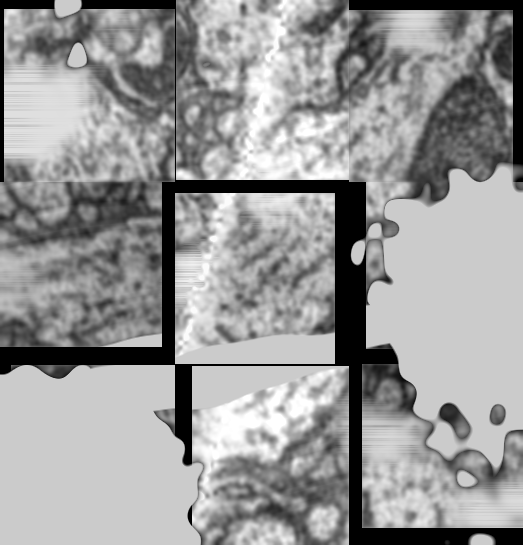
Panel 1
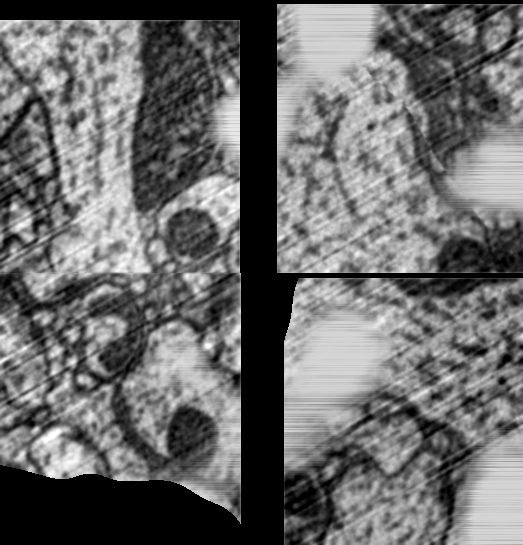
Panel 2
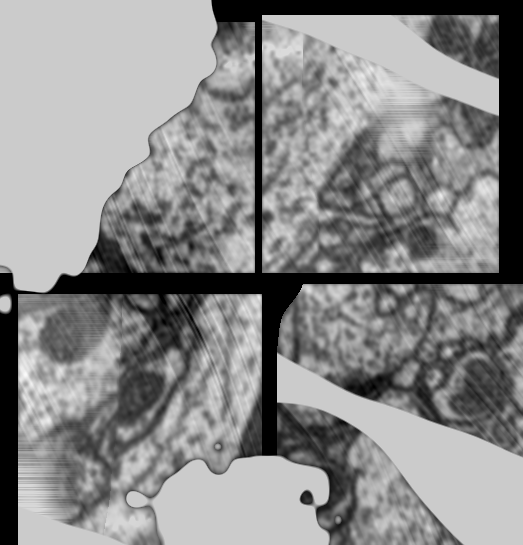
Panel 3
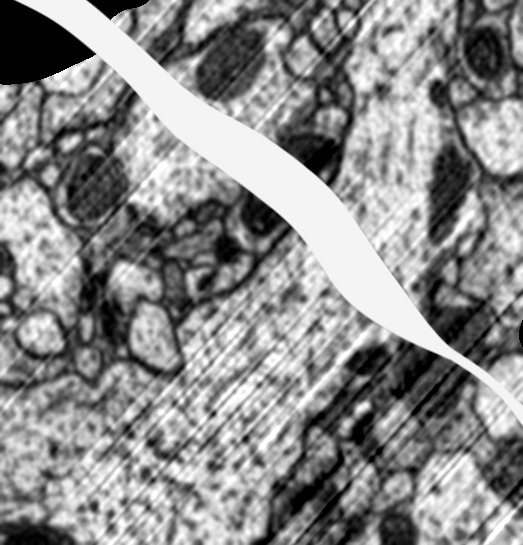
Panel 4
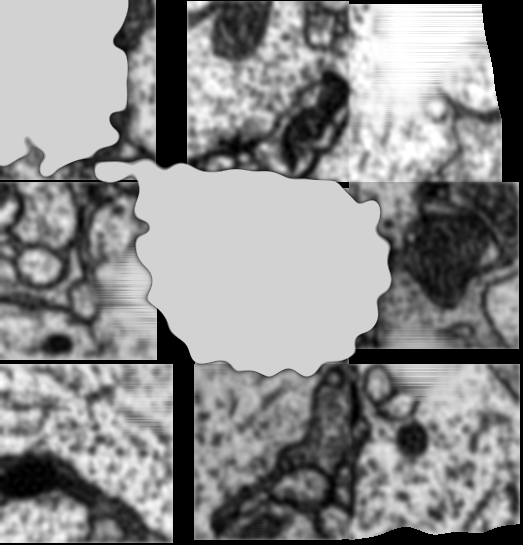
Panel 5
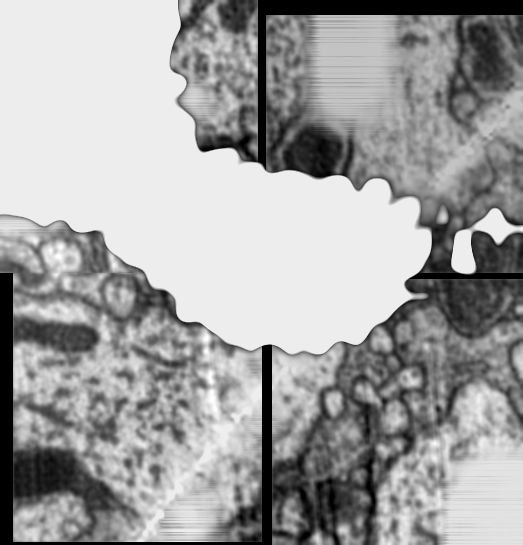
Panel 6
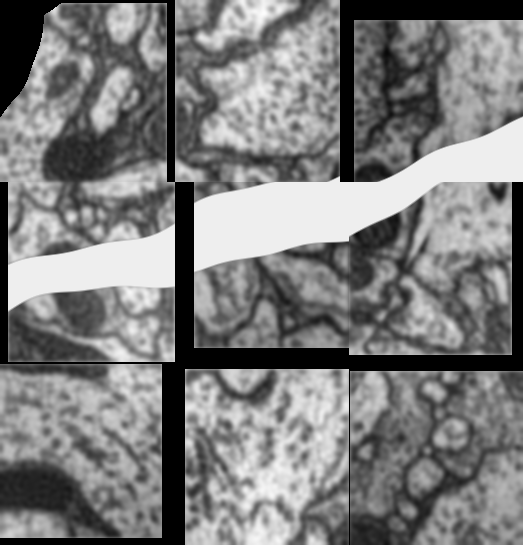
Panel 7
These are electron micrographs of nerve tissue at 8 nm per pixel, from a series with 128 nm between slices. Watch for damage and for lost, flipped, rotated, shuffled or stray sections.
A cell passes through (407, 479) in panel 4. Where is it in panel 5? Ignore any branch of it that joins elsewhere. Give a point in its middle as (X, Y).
(402, 404)

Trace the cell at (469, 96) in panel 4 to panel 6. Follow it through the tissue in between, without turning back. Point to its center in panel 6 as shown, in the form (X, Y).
(463, 104)

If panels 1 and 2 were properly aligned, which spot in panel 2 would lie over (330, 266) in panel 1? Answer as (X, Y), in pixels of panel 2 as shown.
(404, 218)

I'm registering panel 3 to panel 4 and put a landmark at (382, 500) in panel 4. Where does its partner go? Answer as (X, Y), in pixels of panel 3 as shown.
(413, 222)

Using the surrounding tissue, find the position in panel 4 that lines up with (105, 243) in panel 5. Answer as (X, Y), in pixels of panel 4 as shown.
(109, 308)

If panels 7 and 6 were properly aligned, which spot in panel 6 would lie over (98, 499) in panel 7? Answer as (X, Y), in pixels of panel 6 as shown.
(100, 481)

